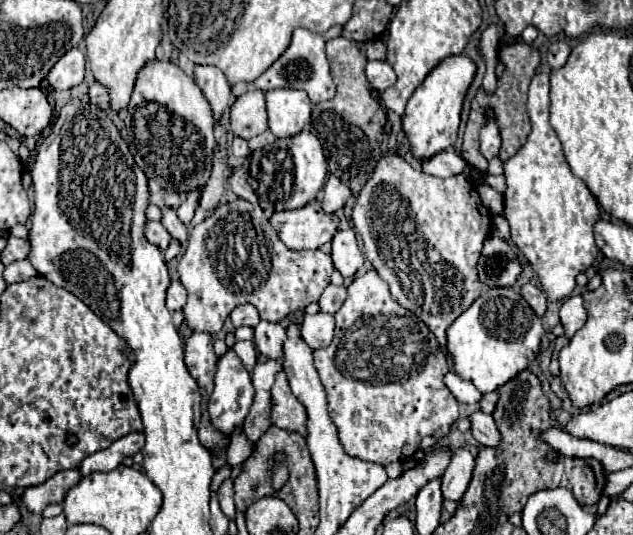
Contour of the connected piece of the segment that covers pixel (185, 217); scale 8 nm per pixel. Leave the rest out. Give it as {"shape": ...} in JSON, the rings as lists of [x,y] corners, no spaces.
{"shape":[[[201,188],[199,190],[193,190],[193,192],[187,192],[185,194],[185,200],[181,202],[181,206],[177,208],[177,216],[183,224],[189,224],[197,206],[199,206],[199,194],[201,194]]]}

